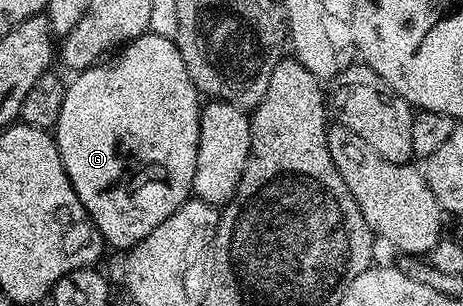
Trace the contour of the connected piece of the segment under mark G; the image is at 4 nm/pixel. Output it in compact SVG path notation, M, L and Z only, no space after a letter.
M142 35L126 44L118 53L112 54L106 61L100 61L94 67L78 72L66 84L64 101L61 104L60 116L53 128L55 144L61 153L61 161L65 165L65 173L81 201L85 205L87 216L94 221L95 228L101 233L104 244L111 249L130 249L138 245L165 217L173 214L181 204L192 198L193 173L197 173L197 145L199 144L199 113L201 110L201 92L193 85L193 77L189 77L189 69L185 69L185 61L181 57L179 47L174 39L166 39L160 35Z

